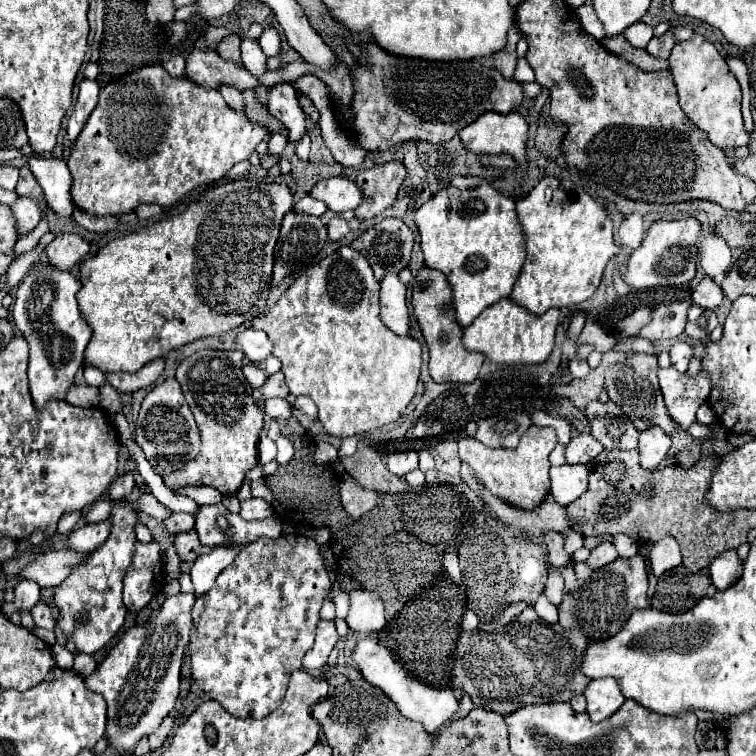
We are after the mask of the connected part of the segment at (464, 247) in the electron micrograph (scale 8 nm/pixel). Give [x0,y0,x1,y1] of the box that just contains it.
[416,176,526,328]

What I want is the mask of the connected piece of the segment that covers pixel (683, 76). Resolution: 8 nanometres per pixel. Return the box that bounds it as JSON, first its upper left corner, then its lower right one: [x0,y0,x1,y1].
[670,34,750,148]

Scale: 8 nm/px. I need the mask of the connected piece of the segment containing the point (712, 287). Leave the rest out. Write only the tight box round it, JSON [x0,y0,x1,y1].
[692,276,724,310]

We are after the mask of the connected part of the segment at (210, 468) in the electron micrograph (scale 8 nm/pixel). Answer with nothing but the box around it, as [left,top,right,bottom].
[164,350,264,496]

